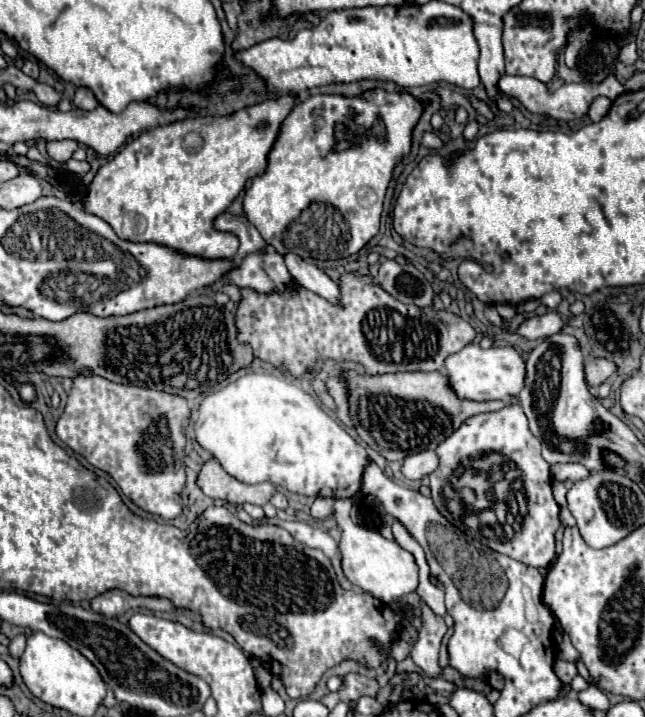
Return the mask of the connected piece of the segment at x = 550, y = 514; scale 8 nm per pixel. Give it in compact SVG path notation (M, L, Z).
M512 396L510 404L498 412L476 414L476 416L464 420L462 426L450 438L446 438L438 446L436 452L440 456L440 468L436 472L432 472L432 476L430 476L432 500L436 504L436 508L450 522L453 522L454 518L448 512L448 508L444 506L442 488L448 484L450 476L458 470L458 464L462 464L464 460L480 458L486 452L500 452L506 458L510 458L524 476L524 492L526 492L526 500L528 500L528 514L522 520L522 529L514 534L512 540L493 540L489 547L498 553L506 554L506 556L526 564L526 566L532 566L532 568L550 566L550 562L556 556L554 534L560 528L560 506L554 500L552 488L550 488L550 464L540 454L540 442L528 430L528 420L526 420L520 404L518 404L518 398Z

